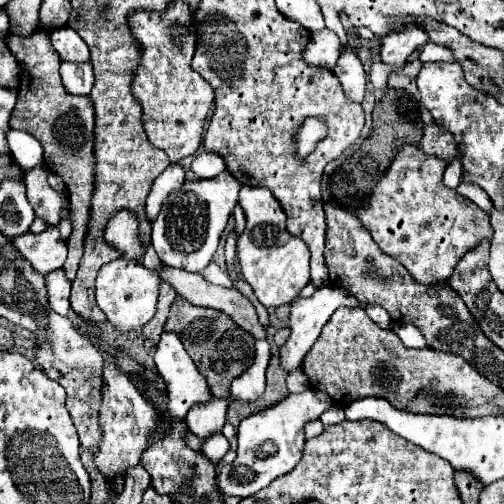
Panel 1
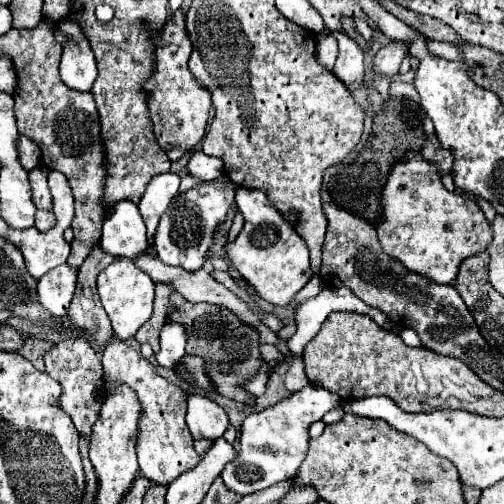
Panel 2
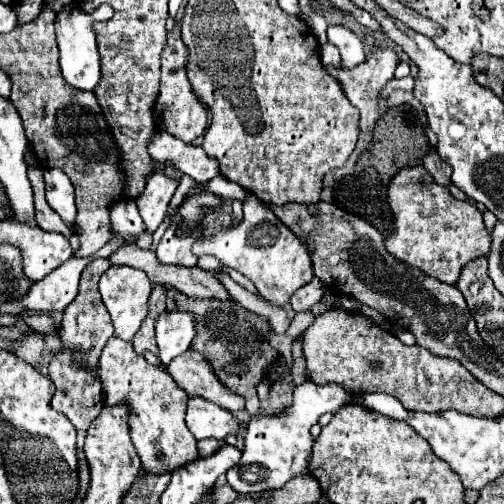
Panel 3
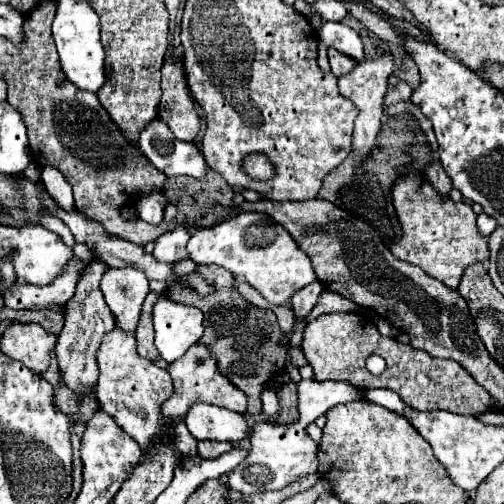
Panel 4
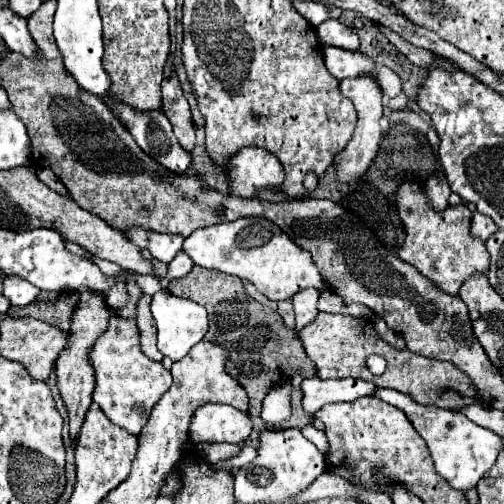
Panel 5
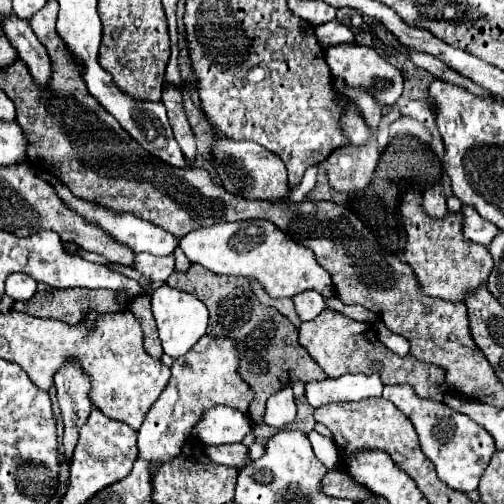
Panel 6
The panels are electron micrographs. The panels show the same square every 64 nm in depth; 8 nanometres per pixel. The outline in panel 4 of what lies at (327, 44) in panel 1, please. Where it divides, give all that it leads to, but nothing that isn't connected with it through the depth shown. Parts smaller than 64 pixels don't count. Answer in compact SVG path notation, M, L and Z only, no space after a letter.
M328 48L328 62L332 66L332 72L336 76L342 76L342 74L348 74L358 62L356 60L350 60L348 56L344 56L342 52L334 50L334 48Z

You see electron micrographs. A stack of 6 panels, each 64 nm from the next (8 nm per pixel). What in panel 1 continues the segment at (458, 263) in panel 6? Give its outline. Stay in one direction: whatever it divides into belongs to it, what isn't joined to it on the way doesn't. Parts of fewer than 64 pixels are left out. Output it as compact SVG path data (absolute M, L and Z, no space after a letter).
M406 144L388 166L384 180L376 184L376 192L364 202L364 208L354 212L380 250L396 258L416 282L426 286L446 282L460 256L482 238L492 236L488 214L472 200L444 186L442 174L446 166L444 160L420 152L418 146Z

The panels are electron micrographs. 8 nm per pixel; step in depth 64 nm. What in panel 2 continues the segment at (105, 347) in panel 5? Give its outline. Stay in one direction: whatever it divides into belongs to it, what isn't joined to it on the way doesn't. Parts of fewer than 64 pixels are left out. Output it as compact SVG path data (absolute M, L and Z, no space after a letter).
M114 340L106 346L102 354L102 366L104 366L104 382L106 388L114 388L116 384L128 384L142 402L142 416L138 422L138 464L140 470L148 480L160 486L168 486L172 480L176 480L182 472L190 470L190 466L196 466L202 458L196 454L192 442L192 434L186 426L186 394L182 388L166 380L164 376L156 374L154 366L140 358L140 354L126 346L122 340Z

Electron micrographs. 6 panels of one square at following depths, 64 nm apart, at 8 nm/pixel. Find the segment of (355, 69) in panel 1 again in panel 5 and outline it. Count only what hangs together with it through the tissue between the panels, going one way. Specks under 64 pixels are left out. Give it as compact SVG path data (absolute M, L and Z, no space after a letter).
M326 20L322 22L318 28L318 40L320 44L326 48L326 46L336 46L336 48L344 48L344 50L352 50L352 52L358 52L360 48L360 38L358 34L344 26L340 20Z

